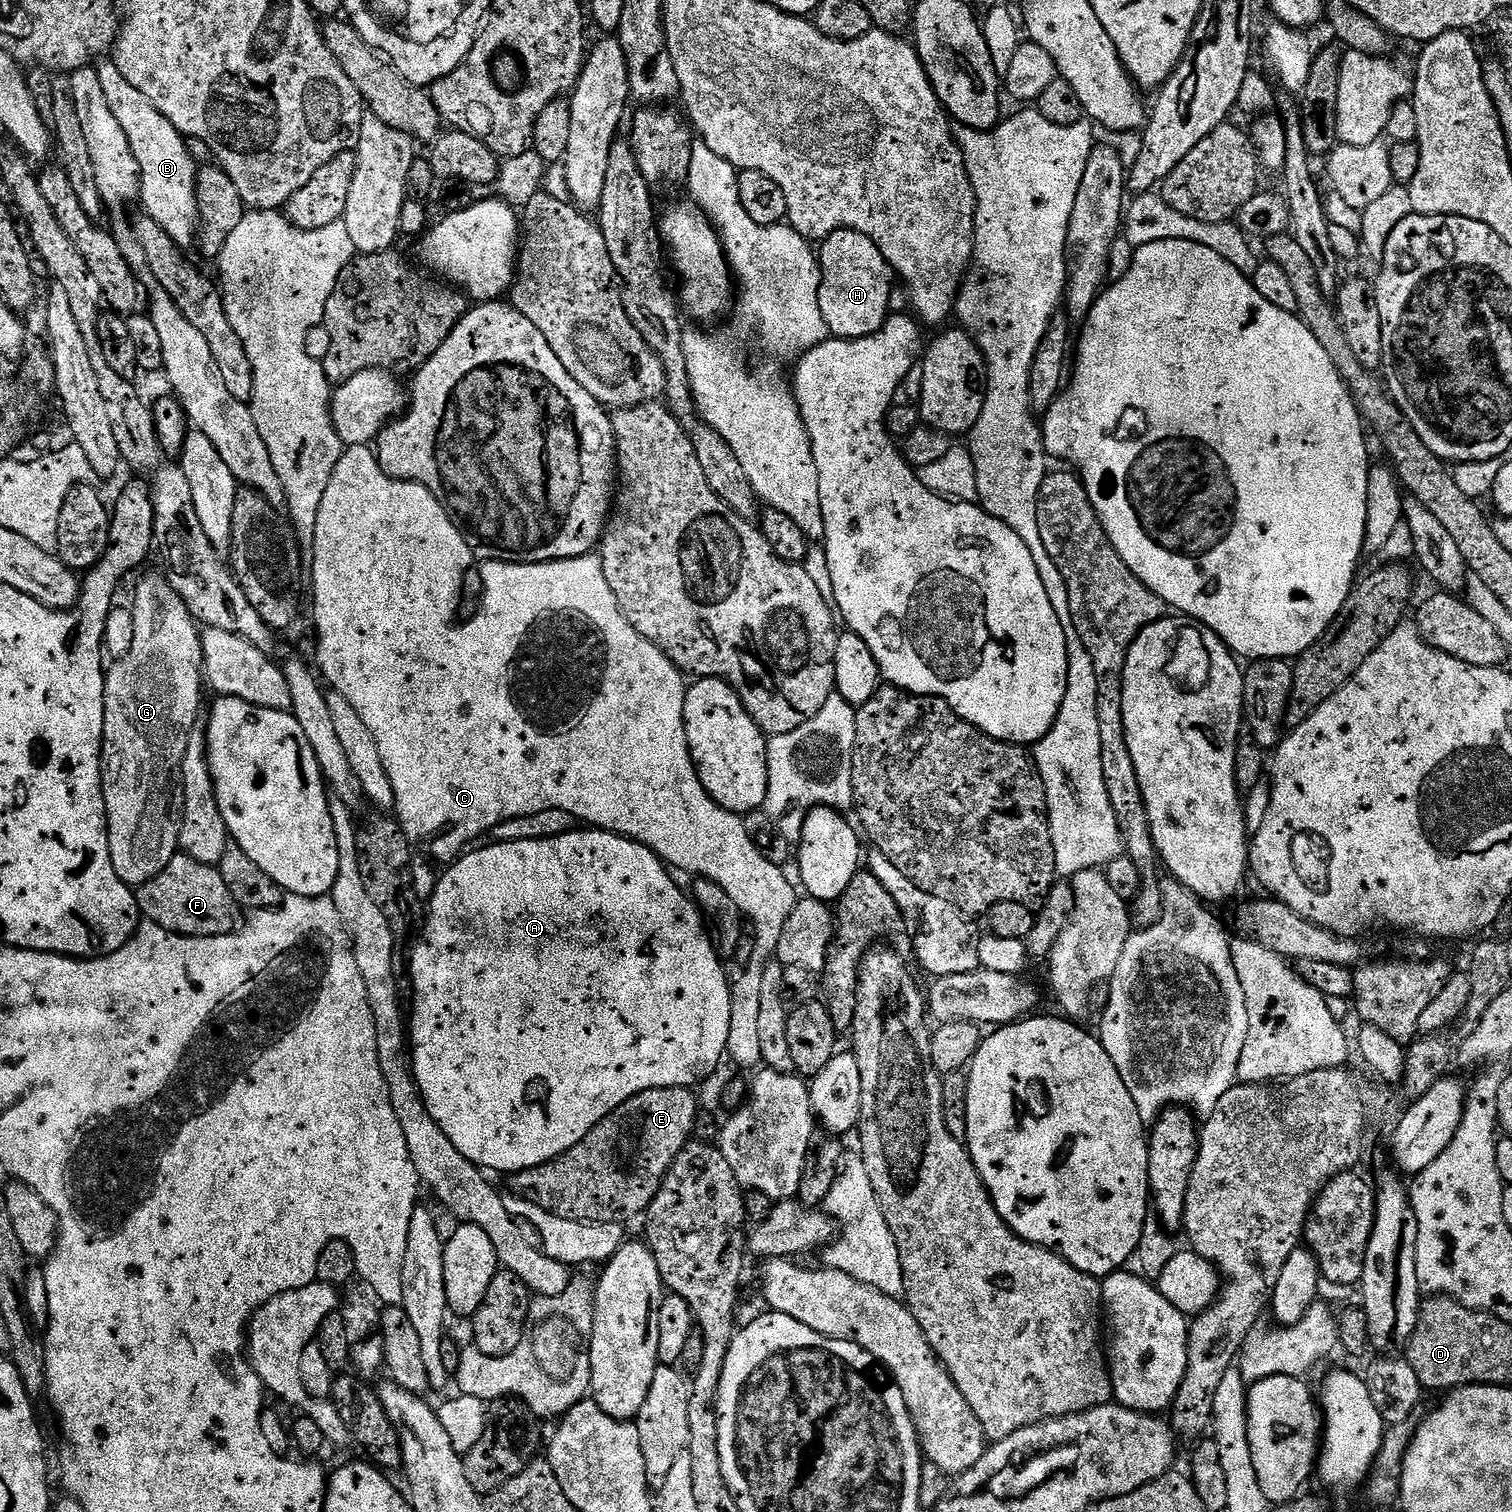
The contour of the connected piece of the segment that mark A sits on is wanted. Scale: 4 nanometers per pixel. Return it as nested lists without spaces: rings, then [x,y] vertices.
[[[588,826],[583,830],[585,832],[573,830],[545,840],[502,842],[501,844],[488,842],[485,848],[477,847],[475,850],[465,851],[459,859],[445,867],[448,869],[445,870],[444,877],[437,882],[436,889],[432,892],[432,905],[428,908],[428,921],[424,924],[424,933],[421,934],[420,941],[417,942],[416,949],[412,952],[412,988],[416,991],[416,1001],[412,1004],[412,1012],[410,1008],[412,1075],[416,1077],[416,1084],[420,1088],[430,1118],[434,1118],[434,1122],[438,1122],[442,1134],[446,1134],[446,1138],[450,1138],[450,1142],[454,1142],[458,1154],[462,1154],[467,1160],[474,1162],[477,1168],[487,1170],[489,1173],[505,1172],[505,1174],[511,1174],[521,1172],[527,1168],[542,1166],[546,1162],[558,1158],[566,1150],[578,1146],[578,1142],[582,1142],[582,1138],[586,1138],[586,1134],[590,1134],[590,1130],[594,1130],[594,1126],[598,1126],[598,1122],[605,1120],[611,1112],[618,1110],[618,1106],[622,1106],[630,1098],[655,1088],[692,1088],[696,1086],[699,1080],[706,1079],[719,1066],[720,1059],[723,1061],[728,1051],[730,994],[732,993],[730,976],[724,973],[725,965],[716,952],[713,937],[706,927],[705,917],[696,901],[685,889],[683,892],[676,885],[675,878],[677,879],[677,877],[673,875],[668,865],[663,860],[659,860],[646,846],[642,846],[633,840],[627,840],[616,832],[606,832],[603,828]]]

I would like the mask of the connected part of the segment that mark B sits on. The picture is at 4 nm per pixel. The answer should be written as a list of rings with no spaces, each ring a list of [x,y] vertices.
[[[115,62],[104,63],[108,64],[99,65],[96,68],[96,73],[102,82],[102,90],[106,94],[110,110],[114,110],[114,118],[118,118],[118,122],[122,122],[122,128],[126,130],[126,138],[130,138],[130,148],[134,150],[134,156],[138,158],[140,166],[140,197],[142,205],[144,204],[143,211],[150,218],[154,218],[154,222],[158,222],[162,226],[162,230],[166,230],[166,234],[170,234],[170,238],[174,238],[174,242],[178,247],[185,250],[191,249],[191,244],[193,247],[198,240],[200,207],[196,197],[198,165],[190,158],[190,153],[186,148],[186,139],[158,111],[154,106],[154,102],[150,102],[150,98],[146,98],[146,94],[140,93],[139,90],[134,90],[134,86],[130,86],[130,82],[126,82],[126,78],[122,78],[122,74]]]

